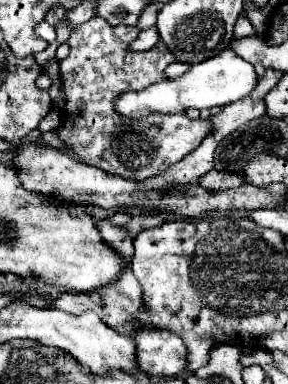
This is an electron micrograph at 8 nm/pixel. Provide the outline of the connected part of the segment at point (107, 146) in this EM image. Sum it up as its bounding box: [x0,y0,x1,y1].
[58,17,212,177]

